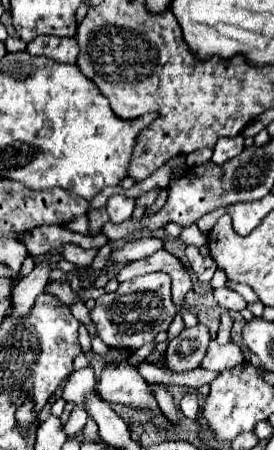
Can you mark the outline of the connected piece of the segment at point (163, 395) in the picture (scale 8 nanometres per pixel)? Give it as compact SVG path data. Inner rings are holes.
M156 384L154 396L162 413L173 423L178 424L178 415L170 392L163 384Z

